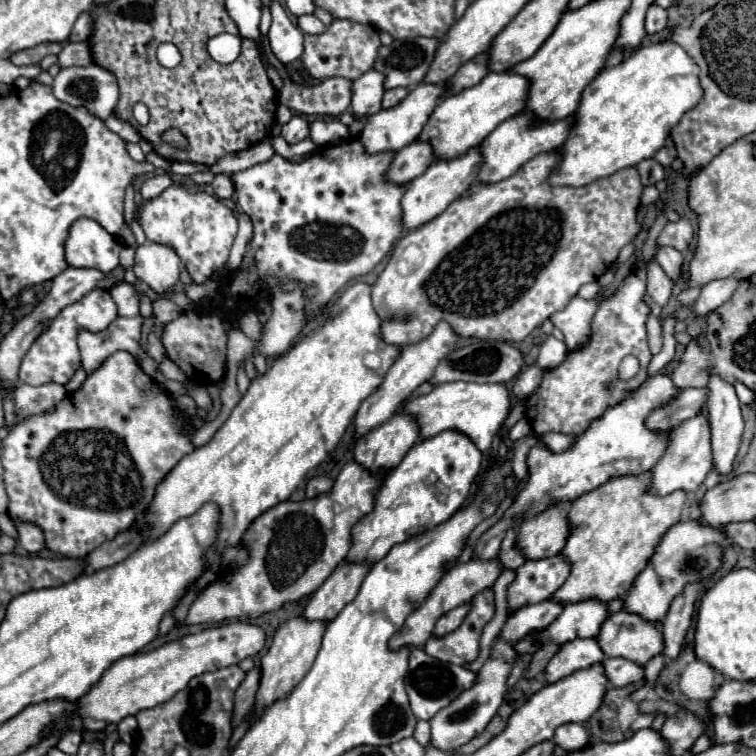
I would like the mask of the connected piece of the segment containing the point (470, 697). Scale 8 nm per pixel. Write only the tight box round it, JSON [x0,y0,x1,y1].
[430,639,516,751]

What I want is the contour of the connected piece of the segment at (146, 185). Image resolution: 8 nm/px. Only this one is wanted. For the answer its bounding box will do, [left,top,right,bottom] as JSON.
[140,173,172,199]

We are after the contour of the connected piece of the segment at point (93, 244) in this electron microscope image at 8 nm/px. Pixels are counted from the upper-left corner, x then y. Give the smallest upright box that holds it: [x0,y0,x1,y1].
[64,217,122,275]

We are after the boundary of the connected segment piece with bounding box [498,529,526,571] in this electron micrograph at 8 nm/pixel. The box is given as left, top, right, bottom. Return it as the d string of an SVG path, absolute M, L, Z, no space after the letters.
M510 529L506 539L502 541L502 549L500 549L500 555L498 555L498 561L500 565L506 569L514 569L514 567L520 567L526 559L514 549L514 541L516 541L516 533Z

